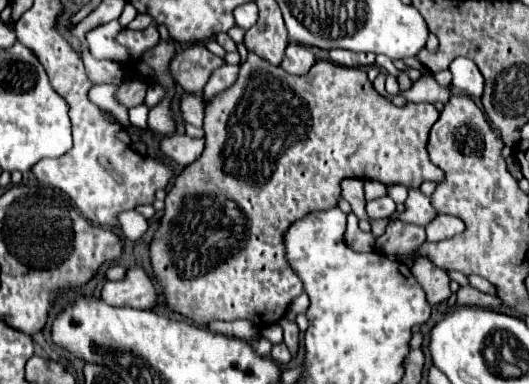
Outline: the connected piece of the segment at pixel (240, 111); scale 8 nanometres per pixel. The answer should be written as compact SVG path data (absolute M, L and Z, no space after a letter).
M248 53L246 63L240 65L238 81L226 89L224 93L212 97L206 107L204 117L204 131L206 131L206 147L198 161L190 163L174 181L170 187L166 199L164 199L164 215L160 219L160 227L154 233L150 241L150 263L154 277L164 293L162 305L168 307L168 311L180 313L184 317L190 315L190 319L198 325L208 325L212 321L234 321L234 319L250 319L258 329L264 329L272 323L278 323L286 315L288 303L302 293L302 281L292 271L288 261L284 259L284 245L282 245L282 233L290 223L304 217L306 213L314 209L328 209L334 207L340 197L340 181L344 177L358 177L358 179L376 179L384 185L404 185L408 189L418 189L424 181L442 183L446 179L444 171L434 165L428 157L428 135L432 125L438 119L438 109L434 103L406 103L402 107L390 103L380 95L370 79L366 77L366 71L360 67L342 67L332 61L316 61L316 65L308 71L308 75L290 75L282 67L276 67L268 63L266 59L260 59L256 53Z

